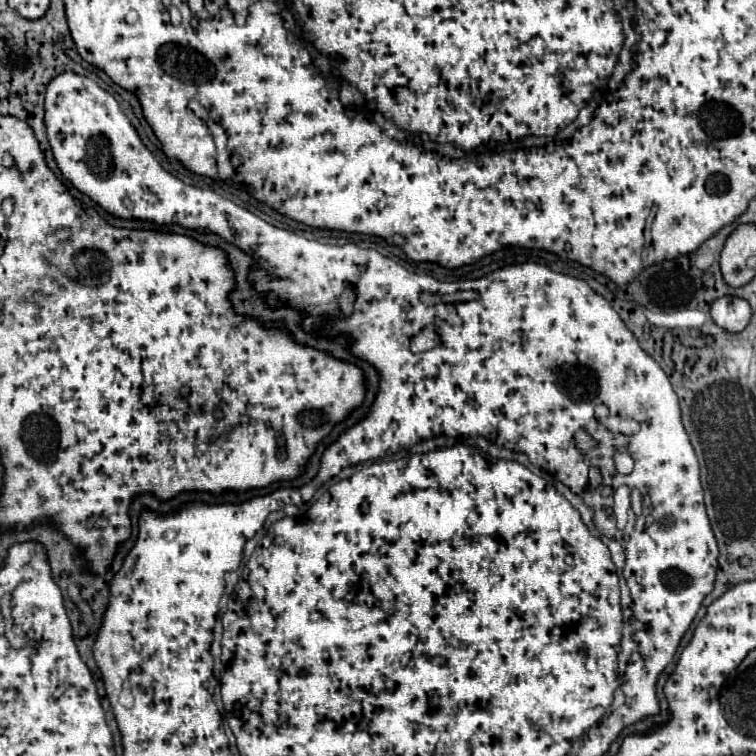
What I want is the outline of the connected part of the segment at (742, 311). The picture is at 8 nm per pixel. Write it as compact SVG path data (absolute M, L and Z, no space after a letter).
M721 297L711 305L711 319L729 333L741 333L751 319L751 307L745 299Z

